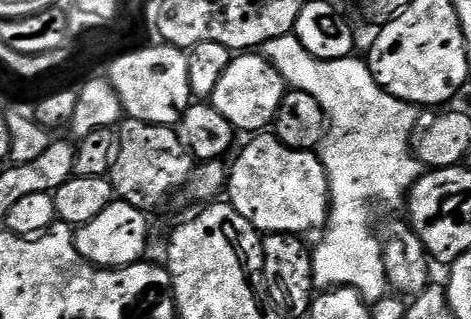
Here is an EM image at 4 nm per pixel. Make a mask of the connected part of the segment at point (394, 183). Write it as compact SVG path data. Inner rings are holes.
M294 32L269 39L269 43L261 46L261 53L291 89L313 95L313 99L317 99L327 113L327 138L323 140L317 156L327 172L331 207L322 234L323 242L314 246L311 254L315 284L323 291L332 287L350 287L357 290L368 303L379 301L388 296L389 286L383 262L383 243L377 225L375 229L375 205L387 204L391 209L397 208L402 201L404 204L408 200L411 188L419 182L421 166L413 152L413 138L420 124L420 110L381 88L377 79L373 79L371 66L366 60L359 58L358 61L358 56L352 55L345 59L322 61L301 47Z

